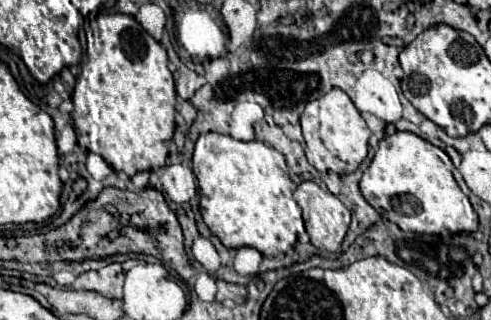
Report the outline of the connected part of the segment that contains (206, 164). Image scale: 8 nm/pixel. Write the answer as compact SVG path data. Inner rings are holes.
M218 132L202 134L196 140L196 148L194 148L194 174L198 178L198 188L200 188L202 218L226 248L250 246L270 258L292 248L300 241L300 236L304 236L304 243L310 242L300 208L292 198L296 184L288 176L288 166L284 156L272 146L266 146L264 142L258 140L242 142Z

